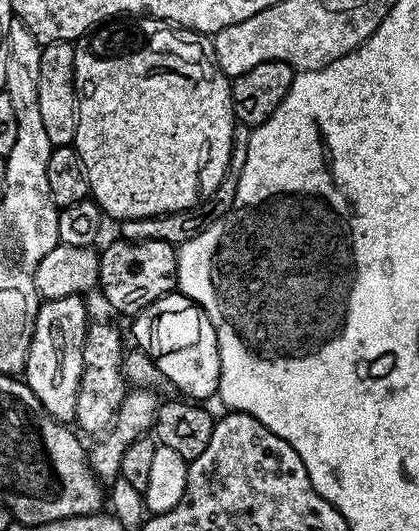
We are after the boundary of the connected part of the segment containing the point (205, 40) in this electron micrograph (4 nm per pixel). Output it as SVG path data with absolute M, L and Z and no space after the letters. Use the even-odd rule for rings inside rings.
M141 16L139 19L128 19L125 25L116 25L120 23L104 23L99 27L91 30L87 35L80 38L74 45L74 79L76 80L76 95L79 98L80 106L78 107L78 131L76 132L76 140L74 148L78 151L78 155L82 159L82 163L86 167L86 175L88 176L88 191L91 200L95 201L100 207L100 212L105 218L114 219L113 222L137 221L143 217L161 217L163 213L181 213L183 209L193 208L201 199L211 198L212 193L222 183L224 176L228 174L228 164L232 158L232 136L238 124L236 113L232 110L232 81L227 75L220 70L220 65L216 62L216 46L211 36L198 33L195 29L181 29L166 21L157 21L153 18ZM112 45L117 45L124 53L112 53Z

